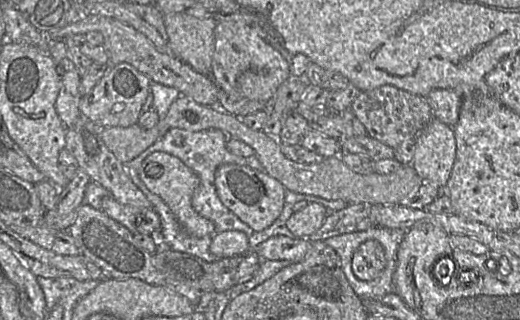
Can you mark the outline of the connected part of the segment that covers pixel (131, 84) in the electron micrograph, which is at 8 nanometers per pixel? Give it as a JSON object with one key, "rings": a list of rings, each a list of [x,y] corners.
{"rings":[[[128,63],[110,66],[93,89],[82,96],[79,109],[82,115],[101,127],[128,127],[138,122],[142,106],[150,93],[151,80]]]}

